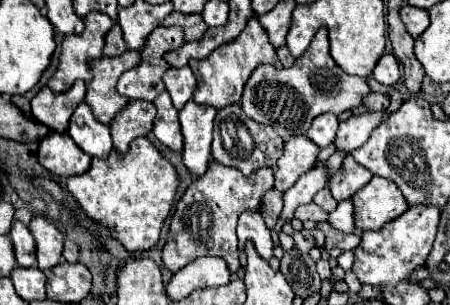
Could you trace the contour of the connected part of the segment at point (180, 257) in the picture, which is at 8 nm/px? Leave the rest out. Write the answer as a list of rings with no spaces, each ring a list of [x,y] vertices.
[[[210,162],[204,178],[196,178],[176,202],[174,214],[170,218],[168,240],[162,250],[164,266],[170,272],[176,272],[200,256],[220,256],[228,264],[232,276],[236,276],[240,268],[236,238],[238,216],[246,210],[258,210],[262,196],[270,188],[274,188],[272,170],[256,170],[252,178],[244,178],[244,174],[240,174],[236,168]]]

